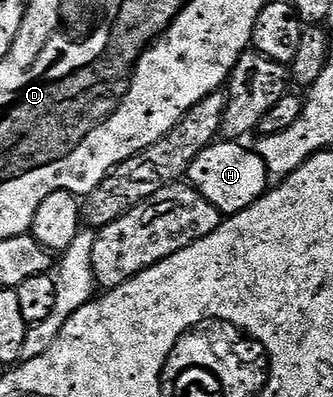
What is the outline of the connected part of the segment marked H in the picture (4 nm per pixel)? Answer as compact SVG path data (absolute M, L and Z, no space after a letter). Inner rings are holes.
M221 139L212 143L206 150L202 150L202 154L198 154L198 158L194 158L192 163L194 169L194 175L190 180L192 187L225 217L254 206L254 202L263 198L270 187L266 162L257 151L251 147L243 148L242 145L240 142Z

